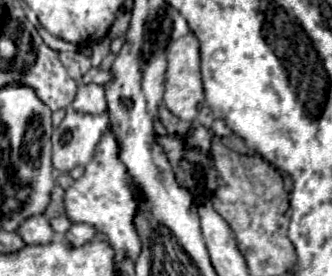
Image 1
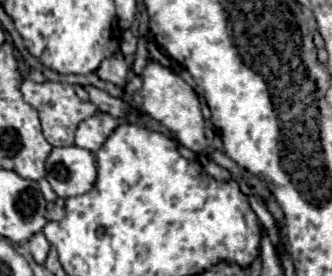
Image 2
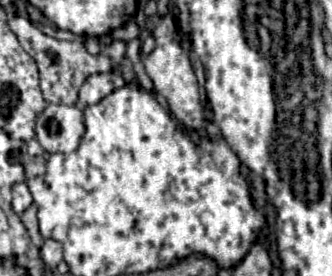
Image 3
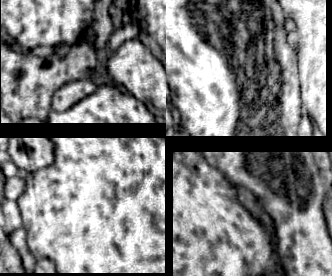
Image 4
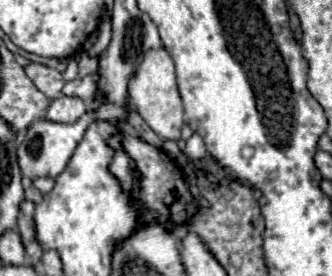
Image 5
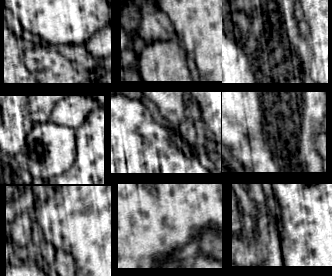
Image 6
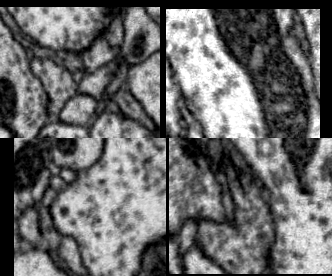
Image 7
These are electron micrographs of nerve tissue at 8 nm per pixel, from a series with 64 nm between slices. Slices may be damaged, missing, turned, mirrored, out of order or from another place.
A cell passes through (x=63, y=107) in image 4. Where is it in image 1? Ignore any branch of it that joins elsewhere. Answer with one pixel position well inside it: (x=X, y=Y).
(x=89, y=99)

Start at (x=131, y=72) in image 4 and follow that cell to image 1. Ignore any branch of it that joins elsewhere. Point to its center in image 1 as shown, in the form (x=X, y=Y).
(x=184, y=95)

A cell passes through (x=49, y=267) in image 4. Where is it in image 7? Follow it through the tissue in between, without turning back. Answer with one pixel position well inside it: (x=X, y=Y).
(x=69, y=252)

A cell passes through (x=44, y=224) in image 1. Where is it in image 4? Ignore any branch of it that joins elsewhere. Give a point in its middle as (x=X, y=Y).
(x=13, y=218)

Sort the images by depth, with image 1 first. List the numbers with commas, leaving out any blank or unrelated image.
1, 5, 7, 6, 2, 3, 4

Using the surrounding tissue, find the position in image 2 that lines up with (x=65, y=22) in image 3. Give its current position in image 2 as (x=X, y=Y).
(x=57, y=65)

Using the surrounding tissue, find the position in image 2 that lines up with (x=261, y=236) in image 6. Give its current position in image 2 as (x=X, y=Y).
(x=268, y=255)

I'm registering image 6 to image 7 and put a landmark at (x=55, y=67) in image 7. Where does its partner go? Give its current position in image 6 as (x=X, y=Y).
(x=55, y=58)

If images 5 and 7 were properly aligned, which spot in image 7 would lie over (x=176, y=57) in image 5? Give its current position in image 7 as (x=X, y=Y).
(x=176, y=58)

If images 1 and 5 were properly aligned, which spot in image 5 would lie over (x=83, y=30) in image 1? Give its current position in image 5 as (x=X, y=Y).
(x=56, y=47)

